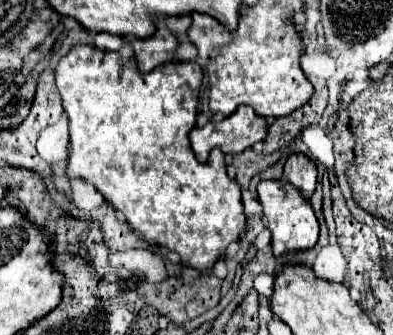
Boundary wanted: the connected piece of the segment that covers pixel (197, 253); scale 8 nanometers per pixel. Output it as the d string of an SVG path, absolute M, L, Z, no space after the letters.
M123 43L123 47L119 51L101 51L97 47L91 47L91 45L75 45L69 55L65 55L57 69L55 69L55 77L57 77L57 89L61 93L61 99L63 99L63 109L69 117L69 159L67 159L67 169L65 169L65 175L67 179L85 179L85 181L91 181L95 185L95 189L105 197L105 201L115 209L119 211L127 221L129 225L141 233L139 237L145 239L145 241L155 241L157 245L165 247L167 251L173 251L179 255L181 263L185 263L187 267L193 267L197 271L201 271L203 275L209 275L213 271L213 265L225 257L225 249L229 243L233 241L239 241L245 225L247 225L247 219L245 219L245 213L243 213L243 205L241 205L241 191L239 191L239 185L235 179L229 179L227 175L227 167L225 167L225 161L223 161L223 153L219 149L213 149L211 155L209 155L209 161L203 165L195 159L193 151L189 149L189 131L196 126L196 118L198 115L198 94L199 85L201 85L201 67L197 63L189 63L189 61L175 61L169 60L163 67L155 67L153 73L139 73L137 71L137 65L133 61L133 49L129 43Z

